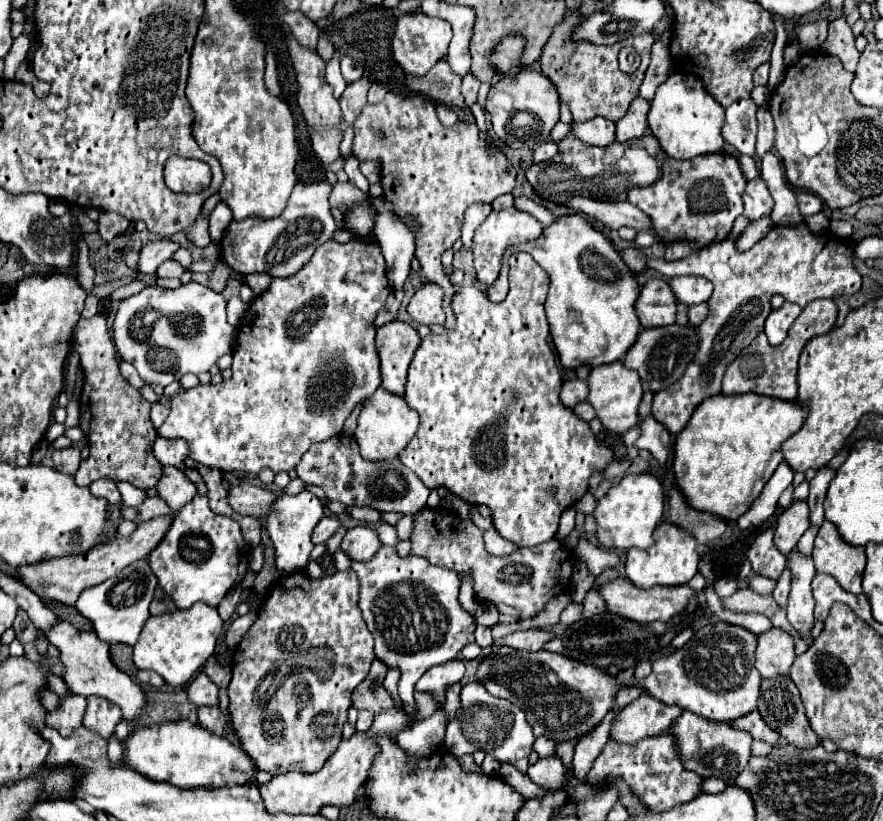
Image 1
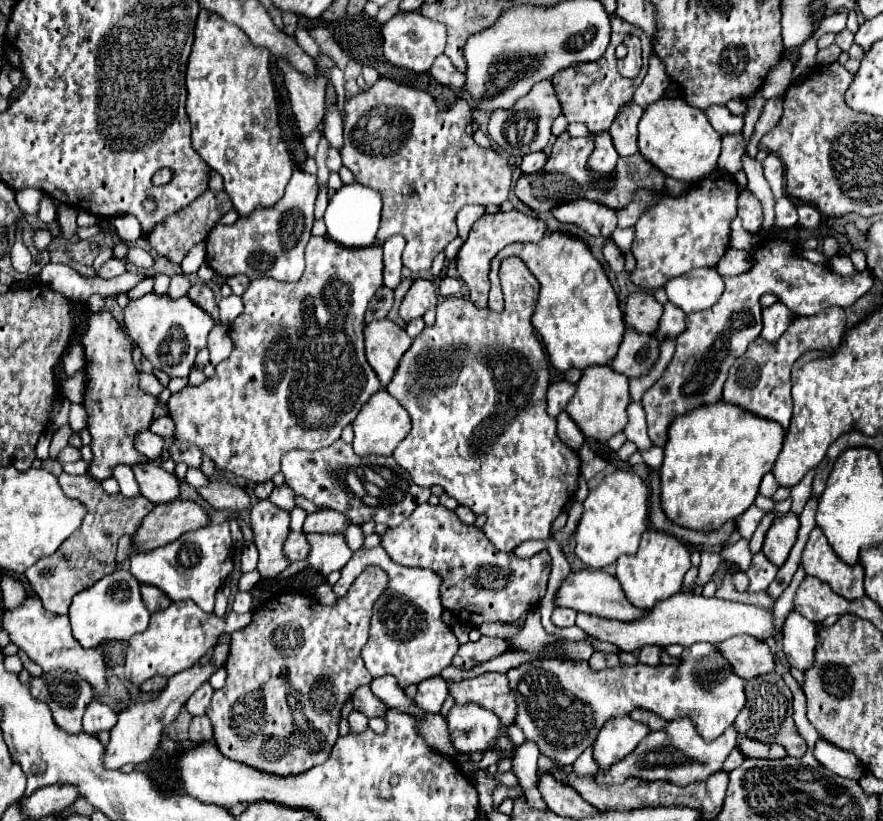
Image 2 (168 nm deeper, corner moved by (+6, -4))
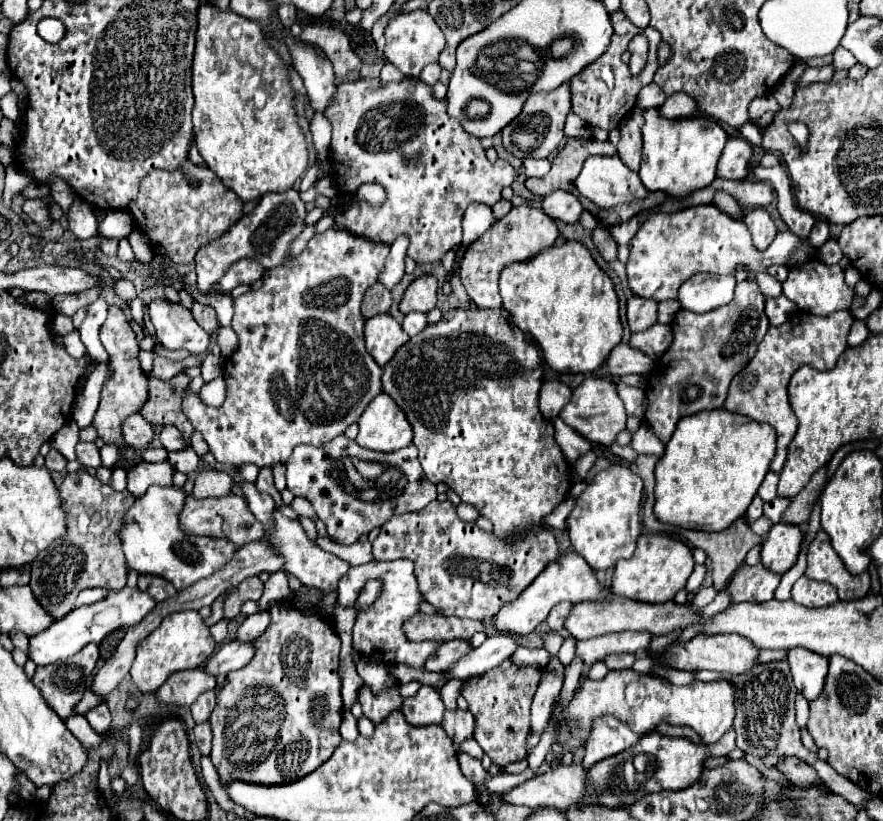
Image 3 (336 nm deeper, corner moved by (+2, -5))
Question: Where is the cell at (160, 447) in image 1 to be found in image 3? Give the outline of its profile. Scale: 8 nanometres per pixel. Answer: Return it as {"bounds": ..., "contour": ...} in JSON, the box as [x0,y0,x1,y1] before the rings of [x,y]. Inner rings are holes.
{"bounds":[121,414,153,450],"contour":[[[131,414],[121,426],[121,434],[127,446],[135,450],[145,450],[153,438],[153,428],[149,426],[149,422],[145,422],[141,414]]]}

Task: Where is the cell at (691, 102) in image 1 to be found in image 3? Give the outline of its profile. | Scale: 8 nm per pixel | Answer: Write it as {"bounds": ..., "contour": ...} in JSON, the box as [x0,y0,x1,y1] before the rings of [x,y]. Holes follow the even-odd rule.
{"bounds":[639,110,725,196],"contour":[[[657,110],[643,112],[643,162],[639,178],[649,192],[665,192],[667,196],[689,196],[699,188],[709,186],[715,180],[717,160],[725,148],[725,130],[707,118],[683,118],[667,120]]]}

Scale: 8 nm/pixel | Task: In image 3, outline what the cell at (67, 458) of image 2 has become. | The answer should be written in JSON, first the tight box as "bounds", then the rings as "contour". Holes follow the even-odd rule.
{"bounds":[77,442,101,468],"contour":[[[79,442],[77,444],[77,460],[85,468],[99,468],[101,466],[101,456],[99,448],[93,442]]]}

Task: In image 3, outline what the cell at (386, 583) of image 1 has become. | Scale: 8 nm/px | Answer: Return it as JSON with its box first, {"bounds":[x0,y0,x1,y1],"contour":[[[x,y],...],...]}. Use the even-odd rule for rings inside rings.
{"bounds":[337,560,439,668],"contour":[[[373,560],[369,564],[351,566],[349,572],[345,574],[345,578],[341,578],[341,582],[339,582],[339,596],[337,596],[339,606],[343,606],[343,608],[351,606],[353,608],[357,598],[359,598],[359,592],[363,590],[367,580],[381,580],[383,592],[375,600],[371,610],[357,612],[357,620],[353,626],[353,646],[365,658],[371,658],[375,662],[383,662],[383,664],[405,662],[409,666],[423,668],[425,658],[429,654],[433,654],[433,650],[435,650],[435,646],[439,646],[439,642],[409,642],[401,630],[401,624],[419,612],[417,608],[419,608],[419,602],[423,600],[419,590],[417,590],[417,582],[415,582],[417,578],[413,574],[413,562],[409,562],[409,560],[391,560],[391,562]]]}

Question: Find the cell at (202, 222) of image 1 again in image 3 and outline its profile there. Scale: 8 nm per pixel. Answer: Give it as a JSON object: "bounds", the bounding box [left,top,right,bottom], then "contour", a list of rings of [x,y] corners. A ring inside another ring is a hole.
{"bounds":[129,160,243,264],"contour":[[[185,160],[177,170],[151,170],[139,184],[139,194],[133,202],[129,202],[129,210],[135,218],[135,226],[139,232],[147,236],[147,242],[155,254],[167,256],[173,264],[189,264],[197,250],[213,240],[217,240],[233,222],[237,222],[243,216],[243,200],[223,186],[223,182],[201,164],[193,164],[191,160]]]}

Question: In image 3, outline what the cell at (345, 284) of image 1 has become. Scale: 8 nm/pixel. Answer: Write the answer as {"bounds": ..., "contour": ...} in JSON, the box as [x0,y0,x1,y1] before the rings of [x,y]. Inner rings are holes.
{"bounds":[183,228,389,468],"contour":[[[329,228],[323,234],[315,234],[309,242],[307,248],[303,250],[301,256],[293,258],[289,264],[277,266],[273,270],[267,270],[263,276],[263,286],[257,290],[251,290],[243,296],[239,296],[235,300],[235,316],[233,316],[233,330],[239,336],[239,348],[235,350],[235,354],[231,356],[231,360],[225,366],[225,382],[227,382],[227,400],[219,406],[205,406],[197,394],[183,394],[183,410],[189,418],[189,422],[193,424],[193,428],[197,432],[203,434],[205,442],[209,444],[211,454],[221,462],[221,464],[229,464],[229,466],[243,466],[243,464],[257,464],[259,468],[271,468],[275,464],[285,464],[287,458],[291,456],[293,448],[299,444],[313,444],[313,446],[321,446],[329,440],[333,440],[335,436],[343,434],[347,430],[347,426],[351,426],[353,422],[359,420],[359,416],[363,414],[363,410],[367,408],[367,404],[381,394],[381,368],[377,366],[377,362],[373,360],[371,354],[367,354],[365,350],[365,342],[363,342],[363,322],[365,318],[361,316],[361,300],[365,290],[377,282],[377,274],[381,272],[381,266],[385,264],[385,258],[389,254],[389,246],[387,244],[379,244],[379,242],[371,242],[367,238],[361,238],[353,232],[347,230],[337,230],[337,228]]]}

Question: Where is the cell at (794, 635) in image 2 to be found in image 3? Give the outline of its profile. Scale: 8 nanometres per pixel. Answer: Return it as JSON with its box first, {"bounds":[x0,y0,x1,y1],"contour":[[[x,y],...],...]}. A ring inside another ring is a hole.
{"bounds":[787,648,829,702],"contour":[[[797,648],[797,650],[789,650],[787,662],[791,666],[791,676],[797,692],[809,702],[817,700],[825,688],[829,658],[821,654],[813,654],[811,650],[805,648]]]}

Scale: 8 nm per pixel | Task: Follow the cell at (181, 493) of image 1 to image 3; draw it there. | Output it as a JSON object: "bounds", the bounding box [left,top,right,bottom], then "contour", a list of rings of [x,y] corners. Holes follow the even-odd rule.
{"bounds":[127,462,173,498],"contour":[[[139,462],[127,470],[127,490],[135,498],[143,496],[151,484],[173,484],[173,468],[169,462]]]}

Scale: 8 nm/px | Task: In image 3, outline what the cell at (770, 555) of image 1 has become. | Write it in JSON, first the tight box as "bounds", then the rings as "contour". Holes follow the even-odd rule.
{"bounds":[727,564,781,606],"contour":[[[763,564],[757,566],[741,566],[731,582],[727,584],[727,592],[731,596],[731,606],[737,602],[753,602],[761,604],[773,598],[781,576],[767,570]]]}

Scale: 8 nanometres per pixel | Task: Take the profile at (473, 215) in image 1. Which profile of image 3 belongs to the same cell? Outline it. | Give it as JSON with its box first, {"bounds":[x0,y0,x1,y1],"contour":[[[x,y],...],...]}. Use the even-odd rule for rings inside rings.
{"bounds":[461,204,495,248],"contour":[[[471,204],[465,210],[465,216],[463,216],[463,242],[461,244],[467,248],[481,234],[485,234],[485,230],[489,226],[493,226],[493,222],[495,222],[495,216],[493,216],[489,206],[485,206],[485,204]]]}

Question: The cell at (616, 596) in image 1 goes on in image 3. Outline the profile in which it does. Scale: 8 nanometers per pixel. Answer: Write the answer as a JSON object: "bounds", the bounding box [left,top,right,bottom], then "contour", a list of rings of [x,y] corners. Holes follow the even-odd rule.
{"bounds":[491,552,611,638],"contour":[[[575,552],[559,554],[559,558],[555,562],[549,562],[549,566],[513,602],[507,602],[499,608],[499,612],[493,616],[491,624],[499,632],[515,634],[517,638],[525,638],[547,618],[553,604],[563,602],[563,600],[575,604],[575,602],[585,602],[591,598],[605,598],[607,594],[611,594],[611,592],[607,588],[599,586],[593,570],[589,570],[589,564],[579,554],[575,554]]]}

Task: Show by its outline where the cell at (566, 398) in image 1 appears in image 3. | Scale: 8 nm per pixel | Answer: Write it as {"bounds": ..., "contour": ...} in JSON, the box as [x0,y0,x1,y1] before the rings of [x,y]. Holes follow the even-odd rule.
{"bounds":[539,380,571,420],"contour":[[[557,380],[543,382],[539,390],[539,410],[547,420],[553,420],[557,418],[565,402],[569,402],[569,398],[571,398],[571,388],[567,384]]]}

